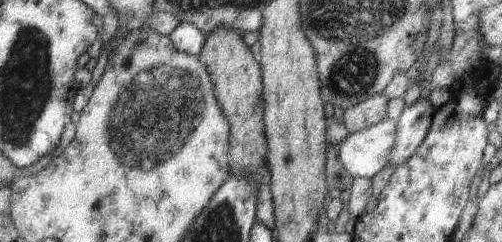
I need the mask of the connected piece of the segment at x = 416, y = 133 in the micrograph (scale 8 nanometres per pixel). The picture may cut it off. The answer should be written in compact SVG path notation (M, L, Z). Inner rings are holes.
M419 98L406 106L398 120L397 142L389 165L405 164L423 144L435 116L436 108L429 99Z

